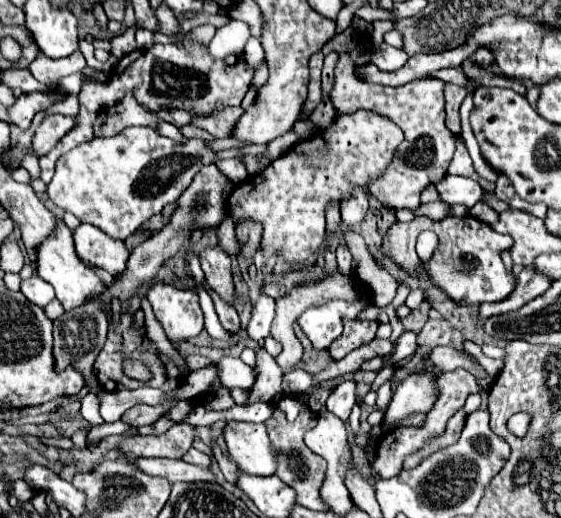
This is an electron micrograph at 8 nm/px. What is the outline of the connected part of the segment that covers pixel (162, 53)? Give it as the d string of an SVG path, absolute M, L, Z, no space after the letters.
M189 36L185 38L181 48L169 46L169 48L135 50L119 60L119 74L113 74L109 78L109 82L83 84L83 88L79 92L81 110L77 114L77 126L69 134L65 134L47 156L43 156L39 160L41 180L45 184L49 184L59 156L65 154L67 150L91 140L91 124L97 118L99 108L117 104L123 98L123 94L127 94L127 92L135 92L137 102L151 112L157 112L163 108L181 108L181 110L191 112L193 116L213 116L227 106L239 106L249 90L251 78L253 78L253 68L247 64L245 52L231 54L227 58L217 60L207 52L205 44L191 40Z

